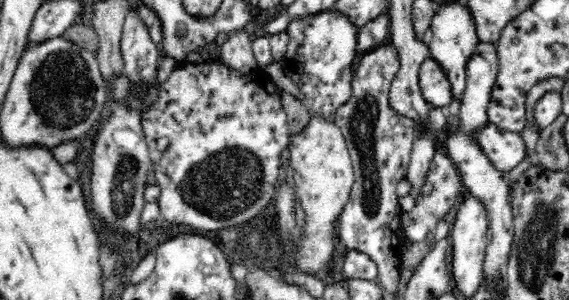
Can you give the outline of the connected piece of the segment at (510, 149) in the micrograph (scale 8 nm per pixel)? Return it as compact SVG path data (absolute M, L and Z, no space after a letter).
M490 122L483 131L476 133L476 140L482 152L486 153L492 164L502 172L515 169L527 156L521 133L501 130Z

